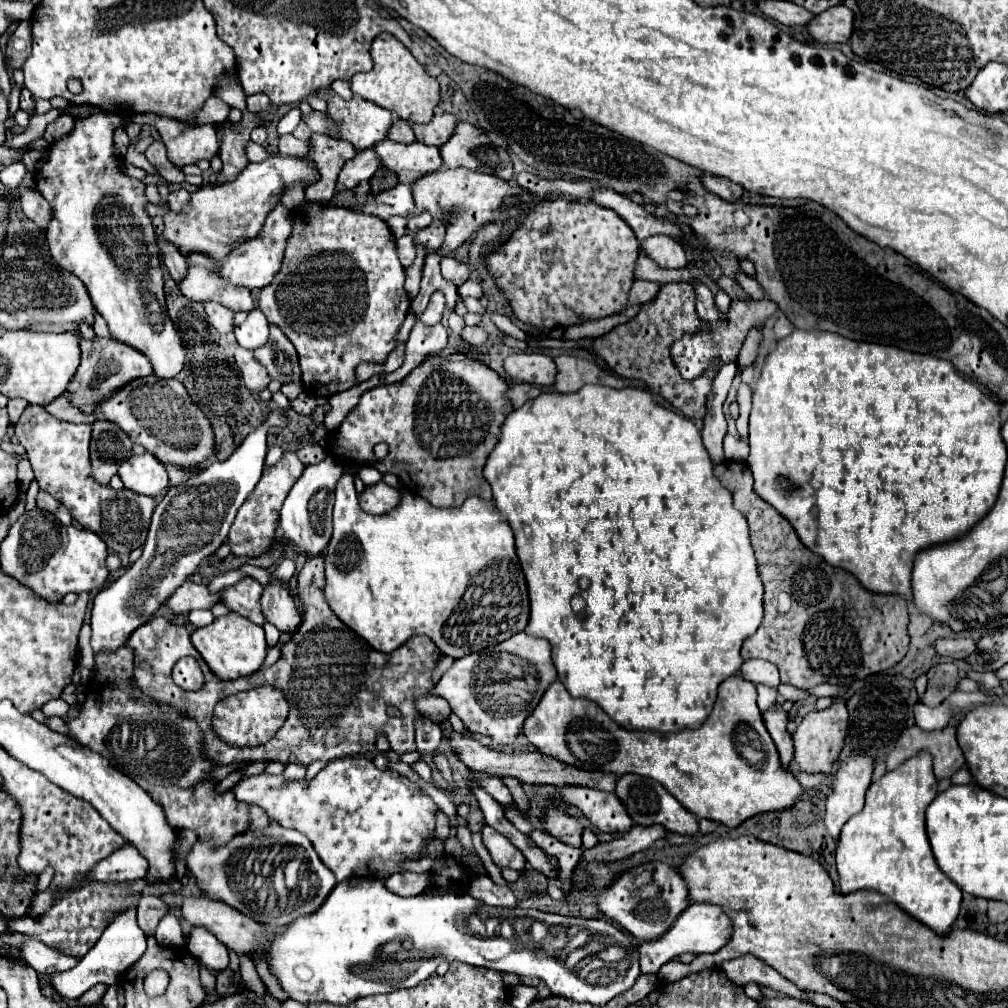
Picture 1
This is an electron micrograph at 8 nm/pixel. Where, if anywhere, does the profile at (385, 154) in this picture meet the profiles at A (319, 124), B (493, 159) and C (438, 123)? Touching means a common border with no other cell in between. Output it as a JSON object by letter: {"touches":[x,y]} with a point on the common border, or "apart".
{"A":"apart","B":{"touches":[439,154]},"C":{"touches":[426,144]}}

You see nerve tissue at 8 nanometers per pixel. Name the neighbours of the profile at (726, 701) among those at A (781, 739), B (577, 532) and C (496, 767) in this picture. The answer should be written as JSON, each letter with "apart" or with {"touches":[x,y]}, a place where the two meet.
{"A":{"touches":[773,742]},"B":{"touches":[638,728]},"C":{"touches":[574,765]}}

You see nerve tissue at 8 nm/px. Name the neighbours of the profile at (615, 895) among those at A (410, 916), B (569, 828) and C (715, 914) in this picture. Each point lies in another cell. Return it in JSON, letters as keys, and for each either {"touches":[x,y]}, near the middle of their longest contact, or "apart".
{"A":{"touches":[619,927]},"B":"apart","C":{"touches":[668,928]}}

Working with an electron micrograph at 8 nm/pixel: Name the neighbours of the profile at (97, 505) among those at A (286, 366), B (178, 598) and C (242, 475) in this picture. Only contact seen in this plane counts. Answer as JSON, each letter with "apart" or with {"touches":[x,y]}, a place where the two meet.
{"A":"apart","B":"apart","C":{"touches":[149,523]}}

